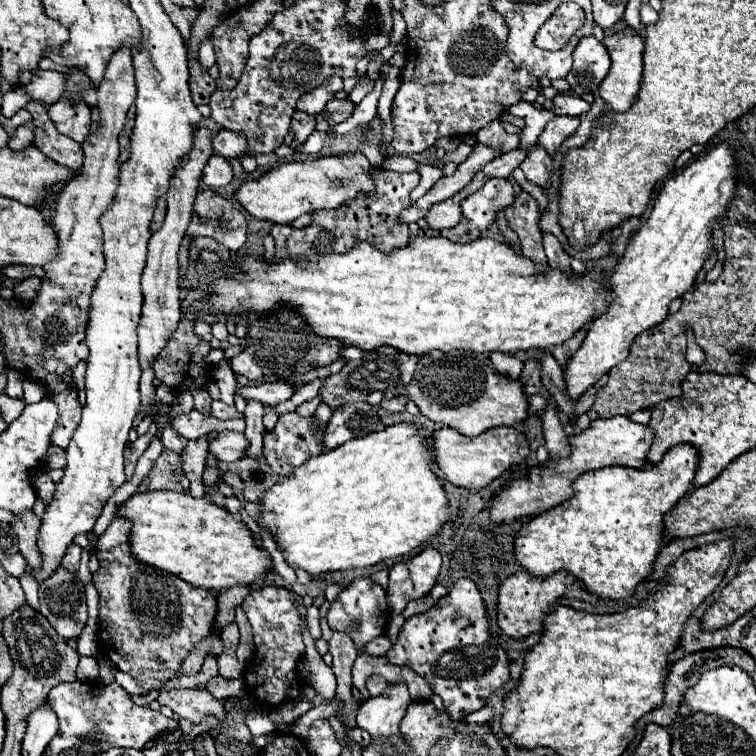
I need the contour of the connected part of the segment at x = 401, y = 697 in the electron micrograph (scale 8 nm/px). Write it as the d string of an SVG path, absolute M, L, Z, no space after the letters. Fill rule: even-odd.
M404 681L390 683L382 695L370 697L360 705L356 717L358 727L366 729L374 739L382 737L392 741L398 751L406 751L398 729L410 701L412 699Z

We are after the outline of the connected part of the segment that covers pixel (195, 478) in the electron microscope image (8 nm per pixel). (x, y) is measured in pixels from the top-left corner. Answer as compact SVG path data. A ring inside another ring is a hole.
M208 435L188 441L184 451L180 453L182 457L182 469L186 477L190 479L190 491L192 497L204 497L204 485L202 485L202 471L204 471L204 461L208 455Z

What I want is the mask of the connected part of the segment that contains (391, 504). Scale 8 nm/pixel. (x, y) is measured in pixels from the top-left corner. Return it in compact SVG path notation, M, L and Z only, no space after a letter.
M400 423L348 441L332 451L324 451L296 467L292 475L282 477L258 499L260 527L272 535L284 555L284 561L292 569L302 569L314 577L334 571L372 567L384 559L412 553L426 539L434 537L448 517L446 491L430 469L430 445L432 441L422 437L414 425Z

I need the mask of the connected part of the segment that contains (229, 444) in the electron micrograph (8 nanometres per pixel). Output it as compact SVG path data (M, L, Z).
M222 431L212 443L210 443L210 453L216 455L220 461L238 461L246 455L248 449L248 439L244 433L234 433L234 431Z

